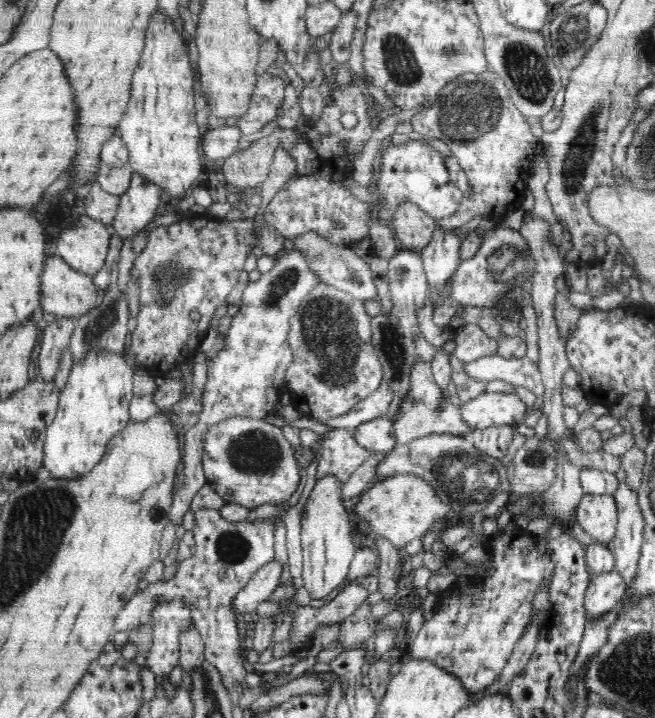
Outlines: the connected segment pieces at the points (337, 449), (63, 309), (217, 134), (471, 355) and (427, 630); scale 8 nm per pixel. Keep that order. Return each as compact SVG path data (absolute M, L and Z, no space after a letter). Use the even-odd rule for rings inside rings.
M344 429L329 430L321 437L321 443L316 480L330 475L338 477L344 484L362 463L373 456L356 442L352 432Z
M58 256L47 257L40 274L40 304L41 310L51 312L58 317L79 319L98 306L100 289L94 285L92 278L74 270Z
M223 125L217 129L206 132L201 137L202 156L208 160L226 160L236 154L239 148L239 140L242 136L236 126Z
M474 323L464 325L462 331L455 333L456 358L463 364L476 361L477 359L495 354L498 351L498 341L488 337L486 333Z
M520 523L517 527L514 527L511 530L499 531L497 529L493 529L489 541L486 543L488 559L482 562L470 560L457 562L457 568L452 571L452 573L456 574L456 580L450 584L446 591L442 590L437 594L438 600L434 614L423 622L423 625L418 632L418 636L416 636L416 640L414 640L411 646L407 647L410 651L410 656L416 660L429 660L434 666L439 666L442 670L447 670L450 674L459 678L460 682L462 682L462 686L470 693L486 690L487 686L490 686L490 684L497 680L500 672L502 672L502 669L507 663L507 660L510 658L512 651L516 646L516 642L520 641L524 629L527 628L528 623L531 621L531 614L533 611L532 601L534 595L542 587L548 587L549 590L549 584L555 569L555 563L553 562L551 555L547 556L538 553L536 545L536 538L526 531L523 523ZM471 564L475 566L484 566L482 576L476 575L477 573L473 573L474 571L469 567Z

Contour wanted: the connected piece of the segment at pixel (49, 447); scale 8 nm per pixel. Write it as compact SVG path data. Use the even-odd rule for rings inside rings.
M114 352L89 353L80 363L74 363L66 388L59 394L56 417L48 425L43 446L43 467L51 478L80 478L100 462L108 442L130 422L129 404L135 397L133 377L135 365L126 355Z

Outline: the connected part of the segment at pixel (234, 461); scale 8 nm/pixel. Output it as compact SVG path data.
M231 417L207 429L203 441L203 471L208 485L227 504L235 503L249 510L262 504L284 504L288 502L300 484L300 469L295 459L295 451L284 437L280 428L268 424L266 420L248 417Z

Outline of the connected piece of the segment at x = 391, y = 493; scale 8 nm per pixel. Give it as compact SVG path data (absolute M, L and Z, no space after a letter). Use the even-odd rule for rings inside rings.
M396 474L377 481L367 489L355 508L358 518L362 518L370 530L389 540L396 548L404 548L414 538L423 538L426 533L443 522L449 507L441 502L436 492L422 476Z

